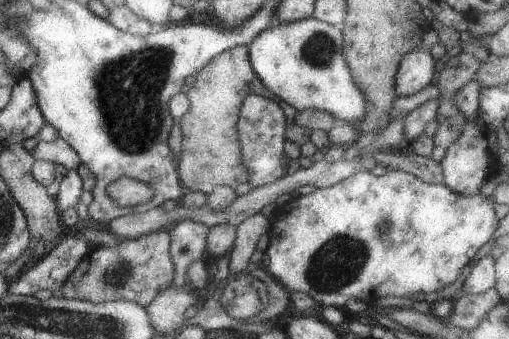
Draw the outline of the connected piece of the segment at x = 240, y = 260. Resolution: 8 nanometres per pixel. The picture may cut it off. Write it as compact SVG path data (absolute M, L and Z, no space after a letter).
M257 212L235 226L235 239L232 248L226 254L230 275L245 272L250 255L256 251L256 242L267 232L269 223L269 218Z

